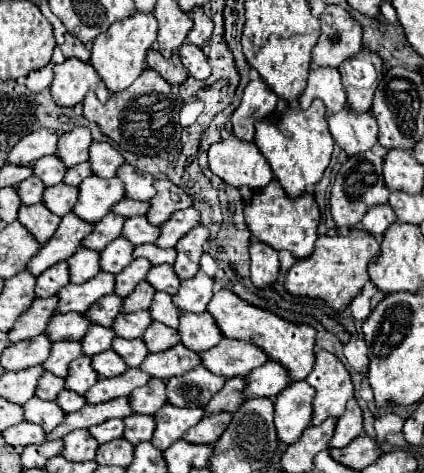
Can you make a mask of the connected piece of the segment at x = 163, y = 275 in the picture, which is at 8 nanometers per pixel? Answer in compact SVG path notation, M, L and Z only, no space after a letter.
M164 264L164 266L152 266L146 280L162 292L170 292L172 296L178 292L180 288L180 278L176 276L176 272L172 272L172 264Z

